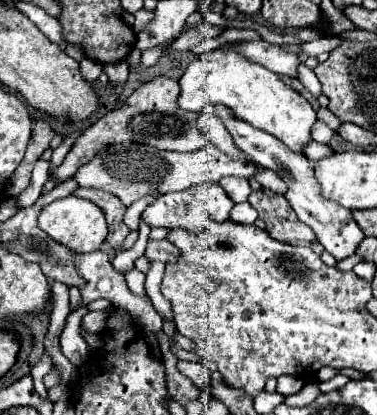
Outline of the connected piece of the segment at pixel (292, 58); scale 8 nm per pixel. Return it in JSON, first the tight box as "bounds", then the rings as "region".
{"bounds":[238,41,302,77],"region":[[[242,41],[238,45],[238,49],[242,49],[242,53],[246,57],[250,57],[252,61],[268,67],[270,71],[278,73],[278,75],[288,75],[288,77],[298,77],[298,65],[302,63],[300,55],[280,47],[280,45],[272,45],[268,41]]]}

